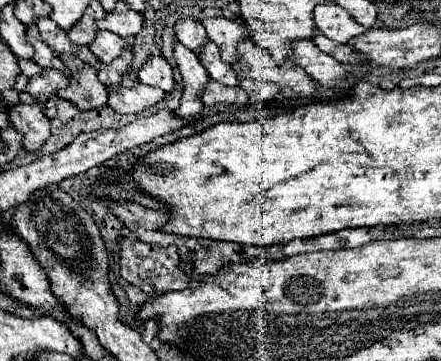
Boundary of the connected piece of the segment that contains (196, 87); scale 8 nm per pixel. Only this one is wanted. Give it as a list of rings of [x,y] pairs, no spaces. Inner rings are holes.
[[[174,42],[174,60],[182,74],[182,98],[180,108],[176,110],[178,116],[198,116],[202,110],[202,94],[206,90],[206,82],[210,80],[206,68],[200,64],[198,56],[184,48],[184,44]]]

